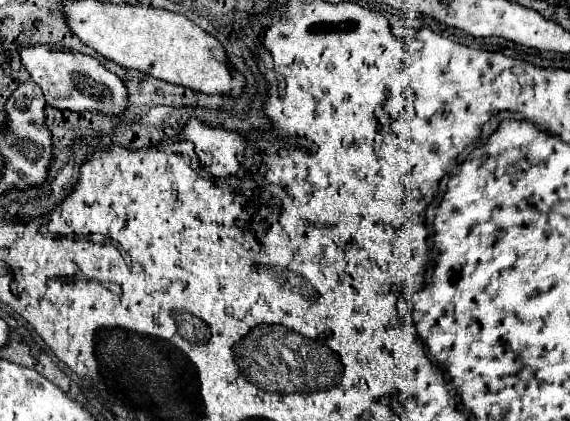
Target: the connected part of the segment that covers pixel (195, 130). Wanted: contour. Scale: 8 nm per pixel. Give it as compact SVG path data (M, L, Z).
M189 119L183 133L195 143L199 161L209 167L215 177L236 175L245 158L242 155L243 137L223 127L207 125L199 119Z

